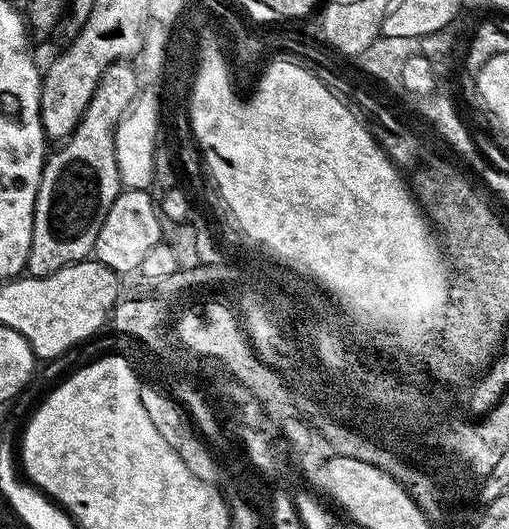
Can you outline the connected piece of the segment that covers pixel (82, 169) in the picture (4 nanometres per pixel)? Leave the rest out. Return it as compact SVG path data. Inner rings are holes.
M119 61L110 67L106 67L106 71L102 75L102 79L98 83L98 87L94 91L94 95L90 99L90 103L86 107L86 111L80 116L80 122L76 125L76 129L72 132L72 136L67 138L59 146L57 153L49 152L47 154L44 170L42 171L42 179L38 187L38 195L36 196L36 210L34 211L34 231L32 232L32 242L30 243L30 255L28 256L27 272L34 277L45 277L54 271L58 271L67 265L73 265L76 261L85 260L95 250L96 240L98 239L98 231L102 227L102 223L106 219L106 215L110 211L110 207L114 203L114 199L122 191L120 184L120 176L118 175L118 159L116 158L116 129L120 125L120 120L123 119L124 114L128 112L132 102L135 101L137 93L141 92L142 85L136 78L136 69L132 63L128 61Z

